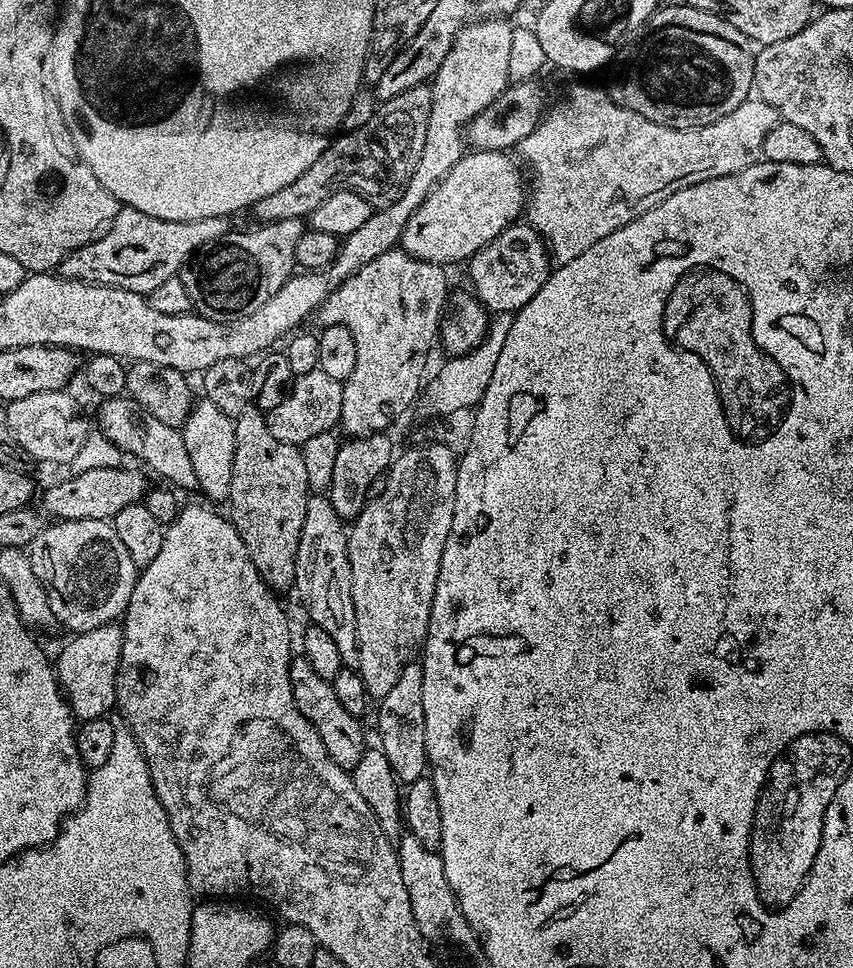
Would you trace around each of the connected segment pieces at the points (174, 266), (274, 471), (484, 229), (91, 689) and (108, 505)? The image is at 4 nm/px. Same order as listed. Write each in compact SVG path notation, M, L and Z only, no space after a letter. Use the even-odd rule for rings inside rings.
M121 207L120 213L96 239L75 248L64 257L58 272L66 280L80 280L83 284L101 284L147 294L166 282L166 278L177 275L201 248L228 235L228 223L230 220L226 216L163 220L142 214L142 210Z
M255 406L242 410L234 423L234 474L230 478L227 499L227 503L232 504L230 519L265 584L273 592L283 594L296 583L298 538L302 538L302 522L306 518L306 502L310 495L303 454L297 445L274 438L274 434L270 434L267 415Z
M465 151L460 160L454 162L452 169L440 179L438 186L434 186L426 202L422 202L422 206L418 206L418 210L410 214L410 222L406 222L400 235L399 247L419 260L449 266L448 264L456 264L459 260L460 263L466 262L473 254L494 242L494 238L498 238L504 228L521 219L520 211L523 208L525 211L526 208L526 176L521 165L510 157L508 152Z
M113 622L103 624L94 630L77 632L60 648L60 653L54 656L54 667L56 678L60 681L60 691L64 693L64 698L68 705L72 707L73 717L77 721L99 720L108 711L113 711L116 703L116 679L120 669L120 659L122 658L122 646L124 645L124 629L119 623Z
M129 466L103 468L102 470L86 470L69 475L69 480L60 480L52 484L44 492L43 511L57 521L62 520L106 520L131 504L139 504L146 495L143 471L135 472Z

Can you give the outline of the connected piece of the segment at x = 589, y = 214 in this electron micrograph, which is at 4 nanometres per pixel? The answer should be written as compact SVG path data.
M592 84L570 85L564 100L554 104L545 111L538 126L522 138L518 153L526 168L528 163L530 173L530 223L550 245L557 265L574 262L574 258L590 250L594 242L606 238L606 234L614 234L614 230L622 230L626 222L634 222L646 214L646 210L670 198L670 194L710 178L738 174L738 170L757 163L764 151L766 134L781 121L770 102L749 98L721 120L697 124L695 128L671 128L615 104L603 87L595 88Z

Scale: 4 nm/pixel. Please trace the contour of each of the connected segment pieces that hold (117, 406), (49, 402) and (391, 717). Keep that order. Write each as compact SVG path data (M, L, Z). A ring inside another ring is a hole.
M127 395L113 396L101 404L104 405L96 416L97 422L100 423L97 424L98 431L106 438L110 438L114 446L118 446L120 451L129 457L137 456L145 464L145 469L153 468L158 475L173 480L168 482L177 489L185 488L186 491L194 493L197 491L194 466L190 462L190 454L186 454L186 442L181 429L166 426L166 422L158 422L154 414L142 410L142 406L138 406L138 402L134 402Z
M63 390L28 394L26 398L6 404L6 422L14 433L14 438L18 438L18 446L22 446L22 450L26 450L33 461L45 460L48 464L71 465L74 454L78 454L82 442L86 442L90 425L84 421L75 398L69 392Z
M423 663L407 664L398 674L398 682L394 682L390 694L378 702L377 708L380 709L376 712L376 728L380 731L378 746L386 754L386 762L390 762L390 770L396 775L397 781L404 786L412 784L428 772L426 718L422 710L423 673Z

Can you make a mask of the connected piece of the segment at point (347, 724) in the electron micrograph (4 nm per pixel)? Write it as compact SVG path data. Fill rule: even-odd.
M296 658L290 666L290 686L294 694L294 706L298 706L302 718L306 718L306 722L310 722L314 730L318 730L318 738L322 738L322 746L326 746L330 758L334 758L338 766L349 770L358 766L358 758L362 758L366 747L364 732L360 729L361 721L352 716L350 710L342 706L342 702L338 702L338 694L334 694L332 682L326 678L318 678L308 660Z

